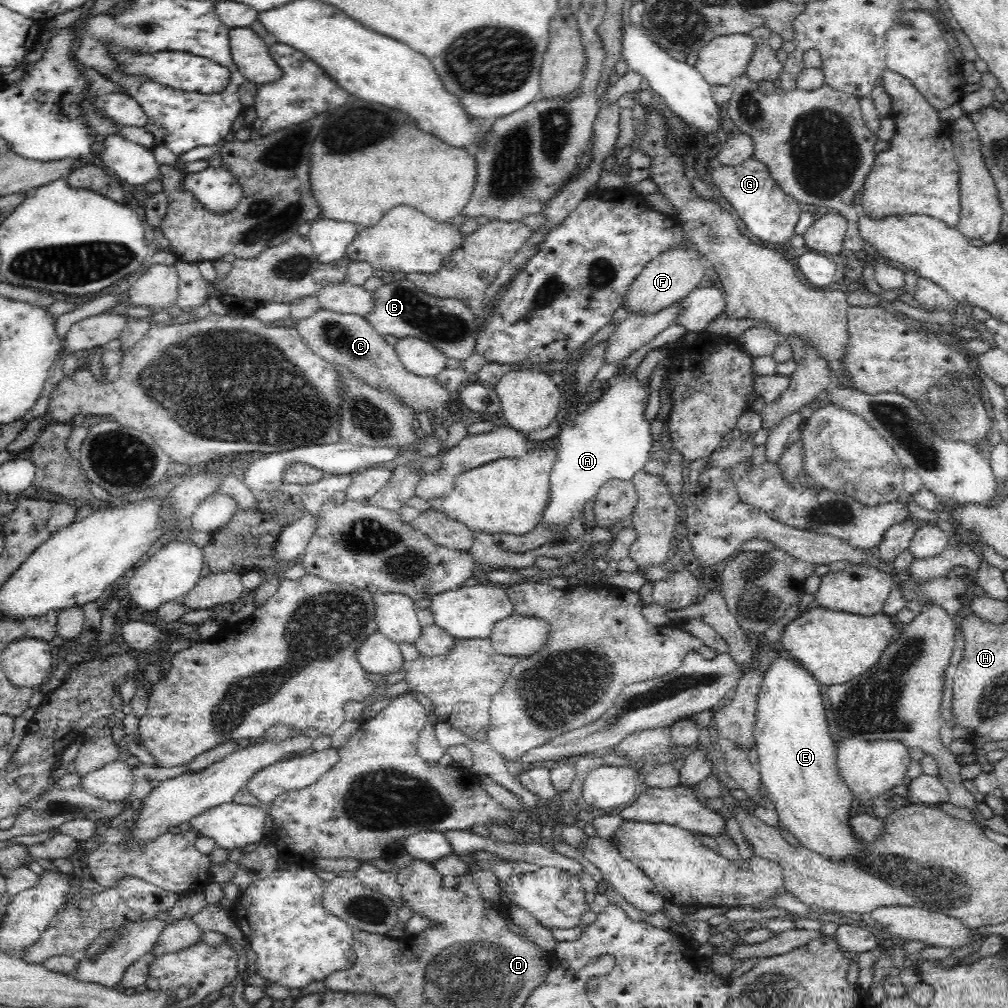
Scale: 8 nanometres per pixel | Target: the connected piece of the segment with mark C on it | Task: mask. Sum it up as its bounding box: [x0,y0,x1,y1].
[294,308,452,418]

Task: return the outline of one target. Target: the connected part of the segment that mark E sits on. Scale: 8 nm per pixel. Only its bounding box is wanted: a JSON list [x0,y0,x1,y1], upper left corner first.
[754,656,864,862]

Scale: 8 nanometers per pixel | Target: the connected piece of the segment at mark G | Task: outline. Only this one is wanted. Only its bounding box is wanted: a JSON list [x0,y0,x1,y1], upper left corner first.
[712,156,805,250]

